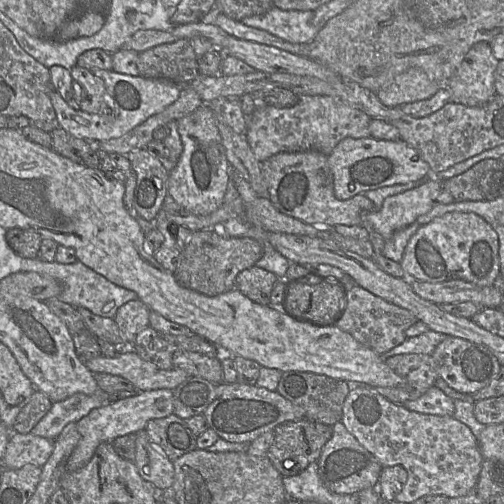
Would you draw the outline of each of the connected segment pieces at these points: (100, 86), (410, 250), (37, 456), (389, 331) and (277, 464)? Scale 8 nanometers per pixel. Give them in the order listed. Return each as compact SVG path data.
M74 66L71 75L84 89L83 98L80 103L82 111L90 114L103 115L105 105L106 87L103 79L95 76L93 72L87 68Z
M451 212L421 225L409 239L400 265L410 281L463 280L477 286L501 285L499 240L496 231L472 212Z
M12 433L1 460L3 468L19 469L25 465L43 467L54 449L55 440L31 433Z
M355 283L347 287L345 299L343 315L335 325L380 356L403 343L407 338L406 330L418 321L407 309L394 305Z
M304 418L282 423L275 427L273 433L273 442L266 456L283 477L289 477L301 473L319 460L323 447L332 437L332 427Z

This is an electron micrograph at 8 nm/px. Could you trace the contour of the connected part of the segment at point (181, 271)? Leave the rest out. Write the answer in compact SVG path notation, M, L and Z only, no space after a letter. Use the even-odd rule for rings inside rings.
M219 230L192 232L174 276L180 286L213 297L233 289L238 274L255 266L262 256L263 246L255 239L228 237Z

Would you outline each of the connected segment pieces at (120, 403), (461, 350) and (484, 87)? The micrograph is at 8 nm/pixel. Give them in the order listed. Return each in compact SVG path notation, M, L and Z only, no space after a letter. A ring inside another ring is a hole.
M171 389L141 391L129 398L112 399L101 407L93 409L87 416L76 422L81 438L66 463L66 472L74 472L84 467L100 444L113 442L118 437L142 431L149 420L165 418L173 414L173 411L173 390Z
M457 337L444 339L431 356L438 376L449 387L465 394L474 394L486 387L501 368L497 358L487 348Z
M488 42L474 44L452 77L444 83L450 90L450 101L469 107L478 107L489 102L496 95L494 72L498 63L499 60L493 55Z

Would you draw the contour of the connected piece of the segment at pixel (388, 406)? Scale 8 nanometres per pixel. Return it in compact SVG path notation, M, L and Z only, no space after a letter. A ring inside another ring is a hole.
M360 386L352 389L346 397L341 422L382 467L404 467L408 477L402 491L395 497L398 503L413 503L423 496L431 495L461 497L477 483L484 460L479 444L470 428L453 416L429 415L411 411L402 404L389 401L371 388Z

